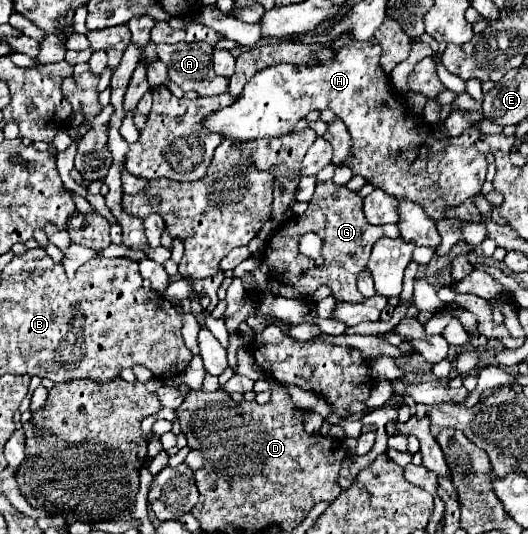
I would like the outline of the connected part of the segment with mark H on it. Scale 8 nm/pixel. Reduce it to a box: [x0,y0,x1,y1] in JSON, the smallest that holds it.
[205,39,487,221]

